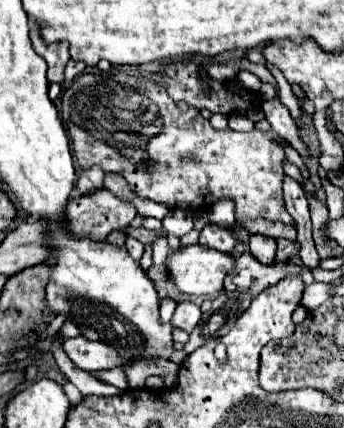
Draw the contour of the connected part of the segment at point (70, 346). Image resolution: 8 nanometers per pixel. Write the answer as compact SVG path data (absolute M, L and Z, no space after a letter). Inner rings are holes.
M83 335L63 341L63 349L69 359L83 371L99 371L99 369L113 369L127 363L117 355L117 351L101 341L89 341Z

